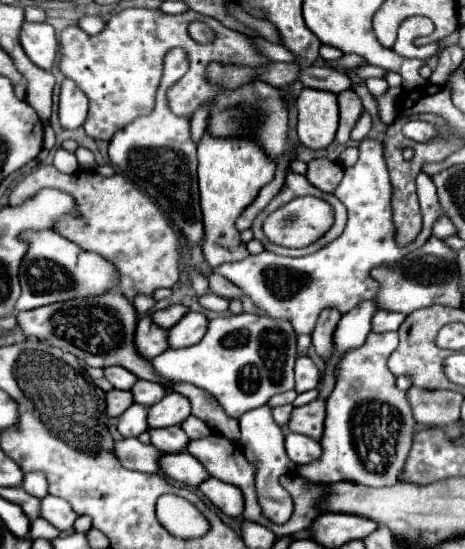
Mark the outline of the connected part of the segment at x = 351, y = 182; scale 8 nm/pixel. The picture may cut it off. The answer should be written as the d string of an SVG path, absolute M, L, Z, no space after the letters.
M363 139L363 143L359 145L359 161L353 167L345 169L343 181L333 191L333 195L347 207L349 213L341 237L337 237L335 241L327 243L323 249L307 257L299 259L279 257L275 253L263 251L259 255L249 255L247 259L237 263L225 263L213 271L223 277L229 277L229 281L241 287L243 293L249 295L251 301L267 315L291 319L299 335L311 333L319 313L325 307L335 307L341 313L347 313L361 301L371 301L377 295L379 283L369 275L373 267L379 267L383 263L397 263L409 251L421 247L431 237L433 221L439 215L443 215L443 209L437 201L435 185L429 175L421 172L417 178L417 185L423 215L422 229L413 243L401 247L395 239L397 229L393 223L393 209L391 209L393 187L383 157L383 145L373 139Z

